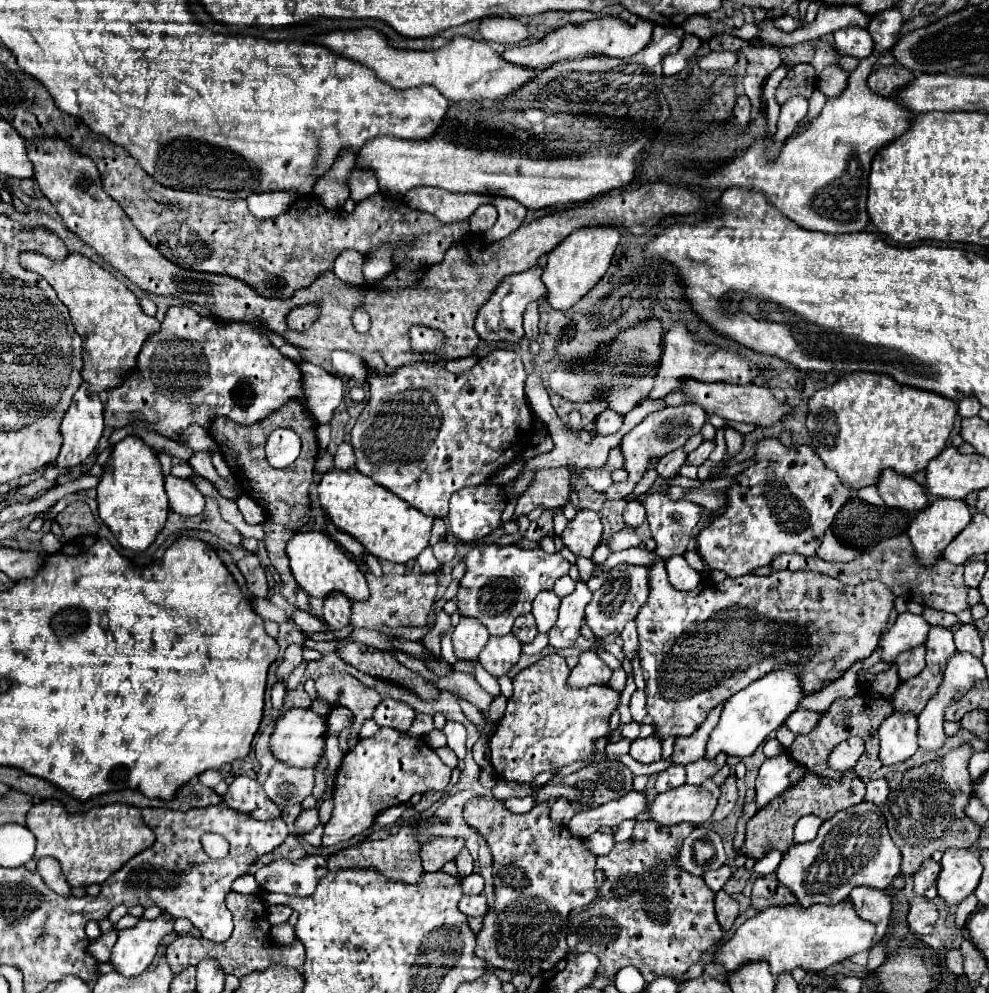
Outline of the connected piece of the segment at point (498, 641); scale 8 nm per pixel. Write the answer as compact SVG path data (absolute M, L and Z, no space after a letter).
M508 634L508 636L492 636L488 640L488 644L482 648L478 660L480 664L492 674L492 676L502 676L506 674L520 658L520 640L516 640L516 636Z

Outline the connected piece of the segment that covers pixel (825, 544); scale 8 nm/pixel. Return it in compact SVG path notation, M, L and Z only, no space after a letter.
M828 530L828 534L824 534L824 540L816 552L818 558L826 560L826 562L848 562L848 560L856 560L856 556L862 556L864 550L848 546L844 542L840 542L832 530Z

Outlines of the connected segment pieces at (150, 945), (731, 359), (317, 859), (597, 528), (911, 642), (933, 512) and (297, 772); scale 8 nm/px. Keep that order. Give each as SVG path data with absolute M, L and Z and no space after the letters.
M158 916L156 920L140 918L134 928L126 928L118 932L118 942L112 948L110 962L116 972L124 976L142 974L154 960L156 950L166 934L174 930L172 916Z
M676 324L670 328L670 332L666 334L664 340L664 354L662 354L662 362L660 362L660 372L654 376L654 388L648 394L646 400L658 400L664 398L670 392L678 390L678 380L692 376L696 380L702 382L714 382L714 380L722 380L722 382L736 382L736 384L748 384L756 378L756 364L736 356L734 352L728 350L718 350L716 346L706 346L694 340L692 334L688 334L686 326Z
M304 856L302 862L274 860L256 870L256 880L264 892L284 892L296 896L308 896L324 874L328 874L324 856Z
M580 508L562 532L564 546L568 546L574 554L582 554L586 558L592 556L600 540L602 540L602 522L598 514L588 508Z
M904 612L898 614L896 622L880 634L878 650L884 664L892 664L898 654L920 646L928 636L930 626L922 616Z
M938 498L934 504L920 510L920 514L912 520L912 524L908 528L908 536L912 540L912 546L918 554L920 564L934 564L942 556L942 550L960 534L960 530L964 530L968 526L970 520L972 520L972 512L970 512L970 506L966 500Z
M322 758L316 768L292 768L284 762L276 762L264 782L264 792L272 802L302 802L314 788L314 774L324 768L326 762Z

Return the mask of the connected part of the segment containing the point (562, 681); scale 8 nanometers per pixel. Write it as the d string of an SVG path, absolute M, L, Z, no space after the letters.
M548 654L512 678L514 694L508 698L504 718L490 736L490 760L502 780L528 784L540 772L558 770L592 756L596 744L608 736L608 720L620 704L620 694L602 684L570 690L566 688L568 674L566 660L560 654Z

